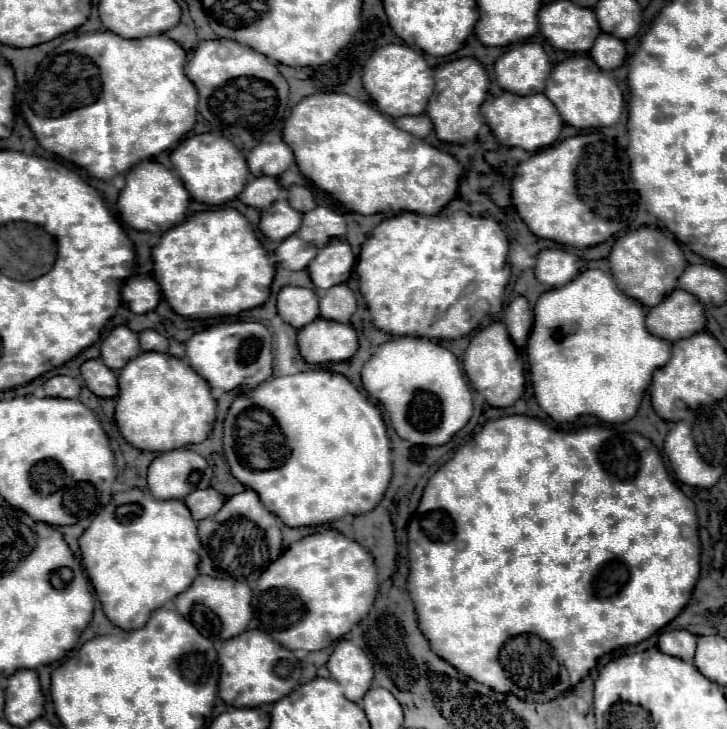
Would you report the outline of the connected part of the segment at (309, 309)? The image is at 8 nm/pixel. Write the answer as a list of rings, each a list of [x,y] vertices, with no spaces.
[[[283,287],[277,295],[277,311],[285,323],[301,329],[319,317],[319,299],[311,289]]]

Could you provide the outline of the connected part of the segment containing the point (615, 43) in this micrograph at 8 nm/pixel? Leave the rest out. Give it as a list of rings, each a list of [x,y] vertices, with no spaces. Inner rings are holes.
[[[601,33],[595,39],[595,45],[589,51],[589,55],[593,57],[593,61],[603,71],[611,71],[611,69],[617,69],[623,63],[623,59],[625,59],[625,45],[617,37],[611,37],[609,33]]]

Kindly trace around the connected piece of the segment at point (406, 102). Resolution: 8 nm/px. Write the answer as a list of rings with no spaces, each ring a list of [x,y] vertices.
[[[383,45],[374,50],[363,68],[363,86],[377,107],[391,117],[425,113],[427,101],[433,93],[433,69],[423,59],[421,51],[409,45]]]

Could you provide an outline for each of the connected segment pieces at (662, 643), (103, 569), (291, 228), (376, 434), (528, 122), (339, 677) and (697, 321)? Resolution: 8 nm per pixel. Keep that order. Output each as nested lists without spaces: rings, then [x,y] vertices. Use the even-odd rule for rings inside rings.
[[[665,631],[659,635],[659,649],[667,655],[673,655],[673,657],[679,657],[683,661],[693,661],[693,655],[695,655],[695,643],[697,643],[697,637],[689,631]]]
[[[129,489],[115,493],[107,507],[103,507],[89,529],[79,537],[83,565],[93,583],[93,589],[103,605],[109,621],[121,629],[141,629],[149,615],[163,607],[167,601],[183,593],[187,585],[197,577],[199,565],[199,533],[191,511],[183,501],[155,501],[149,493],[141,489]]]
[[[275,201],[275,205],[271,205],[261,213],[259,229],[271,241],[281,243],[285,237],[297,233],[301,225],[301,217],[303,215],[295,211],[287,201]]]
[[[311,369],[297,375],[273,377],[267,379],[263,385],[259,385],[257,389],[239,395],[225,417],[223,443],[223,452],[233,477],[245,487],[257,491],[263,505],[289,527],[323,525],[341,519],[343,515],[349,513],[351,515],[369,513],[381,501],[391,479],[391,441],[387,437],[387,427],[381,417],[381,411],[363,393],[359,393],[357,387],[345,375],[327,369]],[[251,405],[259,405],[261,409],[269,411],[287,439],[287,447],[291,455],[285,459],[285,463],[275,465],[275,469],[255,469],[255,467],[245,467],[239,462],[240,457],[235,449],[235,437],[233,437],[235,417]]]
[[[505,91],[493,97],[493,101],[485,101],[481,113],[501,145],[521,147],[525,151],[537,151],[553,145],[559,139],[563,127],[559,111],[555,105],[551,105],[551,101],[547,101],[547,97],[543,97],[543,93],[535,93],[531,97],[515,97],[515,93]]]
[[[341,639],[329,661],[327,669],[331,677],[345,689],[345,697],[349,701],[359,703],[373,681],[373,665],[369,657],[363,653],[361,647],[357,647],[353,641]]]
[[[675,289],[647,313],[647,329],[671,343],[703,331],[705,323],[703,303],[683,289]]]

